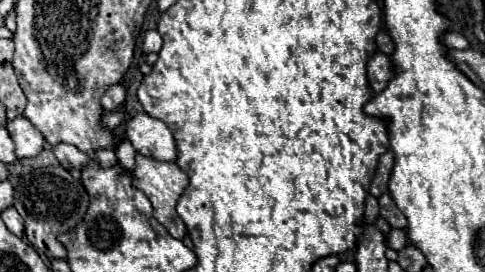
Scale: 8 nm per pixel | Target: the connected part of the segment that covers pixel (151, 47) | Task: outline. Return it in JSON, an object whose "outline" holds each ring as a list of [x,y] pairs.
{"outline":[[[146,31],[146,37],[144,37],[144,45],[142,45],[142,49],[144,49],[144,53],[158,53],[160,51],[160,47],[162,47],[162,37],[156,33],[156,31]]]}

